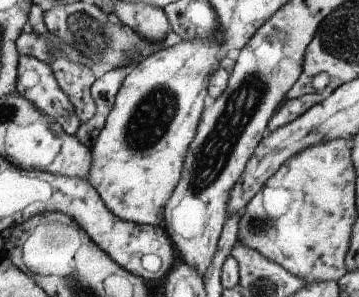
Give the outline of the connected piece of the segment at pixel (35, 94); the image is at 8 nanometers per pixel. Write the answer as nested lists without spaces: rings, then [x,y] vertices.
[[[19,55],[17,94],[29,99],[41,113],[52,116],[69,135],[80,128],[73,103],[59,88],[52,68],[45,61],[29,55]]]

